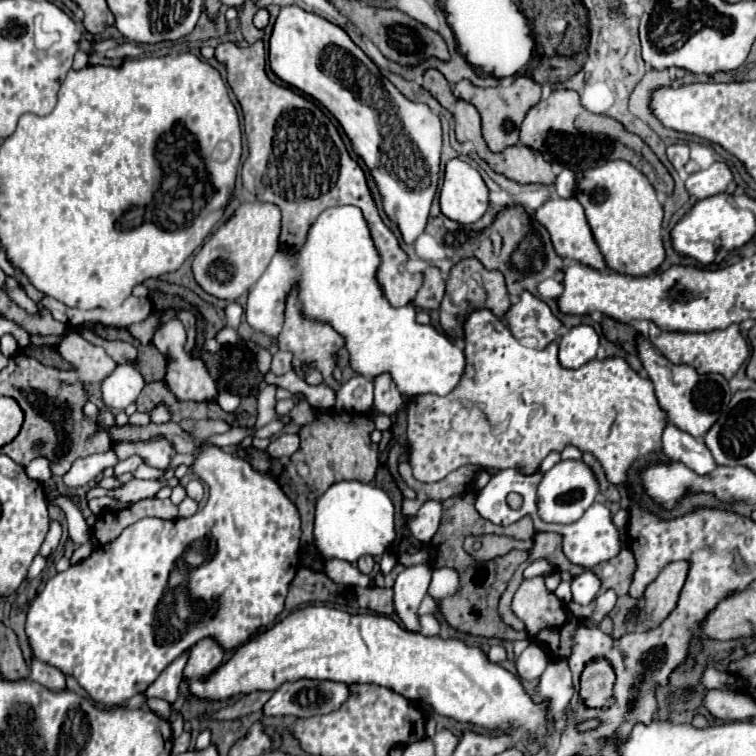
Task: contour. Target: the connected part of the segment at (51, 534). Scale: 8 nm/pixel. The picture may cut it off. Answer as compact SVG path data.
M50 521L50 529L48 529L46 539L44 539L42 547L40 547L40 553L42 553L44 557L48 557L48 555L52 555L52 553L56 551L56 547L58 547L58 543L60 543L60 535L62 535L60 523L58 523L58 521Z

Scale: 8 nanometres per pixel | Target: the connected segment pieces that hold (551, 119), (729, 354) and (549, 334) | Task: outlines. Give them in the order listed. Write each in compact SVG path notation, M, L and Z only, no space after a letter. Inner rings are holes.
M566 89L554 91L546 101L534 105L528 111L520 129L520 143L540 151L548 163L556 163L578 173L590 167L604 165L606 161L624 159L630 161L636 169L640 169L656 191L672 195L674 179L668 173L668 169L662 165L662 161L652 153L652 149L646 143L642 143L642 149L632 149L630 145L634 145L634 141L638 141L638 137L634 139L628 131L624 131L624 127L618 121L590 113L580 105L580 95L576 91Z
M650 323L650 341L668 361L692 365L698 373L720 373L726 379L730 379L748 357L748 345L736 323L726 329L716 329L710 333L666 331L666 329L658 329L658 325Z
M522 293L520 301L510 307L504 321L508 323L512 335L516 339L534 337L538 341L538 349L544 349L552 341L558 339L558 331L562 323L552 315L550 307L534 297L532 293Z

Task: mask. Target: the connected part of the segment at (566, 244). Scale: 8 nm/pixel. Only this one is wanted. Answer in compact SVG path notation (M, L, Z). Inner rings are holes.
M570 197L570 199L550 199L544 203L544 207L540 207L536 211L536 219L548 229L550 237L552 237L552 245L556 249L556 253L560 257L566 257L566 259L576 259L578 263L584 263L584 265L590 265L594 269L606 269L606 261L594 241L594 235L590 233L590 225L586 225L586 213L582 209L582 205Z

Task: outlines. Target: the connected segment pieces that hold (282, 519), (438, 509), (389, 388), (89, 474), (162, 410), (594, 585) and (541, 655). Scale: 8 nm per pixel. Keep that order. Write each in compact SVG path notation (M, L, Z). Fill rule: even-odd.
M210 447L208 451L202 451L194 463L194 473L210 485L210 505L206 505L204 509L200 509L198 513L194 513L192 517L186 519L156 519L156 517L144 517L142 521L136 521L134 525L126 527L114 541L102 545L100 549L96 549L90 559L84 559L78 565L70 565L70 569L66 569L64 573L58 573L56 577L52 577L44 591L38 593L36 601L32 603L30 611L28 611L28 619L26 619L26 633L28 633L28 641L30 641L30 649L34 653L34 657L38 657L40 661L58 667L62 673L70 673L80 687L98 703L102 705L118 705L124 703L126 699L144 693L146 687L156 681L156 677L176 659L180 657L186 649L194 647L202 637L214 637L216 641L222 643L224 651L232 651L238 645L242 645L244 641L248 641L254 633L258 633L260 629L272 625L276 621L276 617L282 613L284 609L284 599L286 599L286 591L290 581L296 575L296 565L298 565L298 549L300 549L301 519L296 505L284 495L284 491L280 489L280 485L268 477L258 473L256 469L252 469L252 465L238 457L238 455L230 455L224 453L220 447ZM190 601L192 605L198 609L194 611L194 615L190 615Z
M426 501L424 507L420 507L420 511L412 517L410 521L410 529L414 533L416 539L420 539L422 543L430 543L434 533L438 533L442 523L442 501Z
M380 373L374 377L374 407L390 417L402 407L402 393L398 393L390 373Z
M112 449L98 457L82 457L82 459L74 461L74 465L62 475L62 479L68 487L82 487L82 485L90 483L98 473L102 473L110 465L116 465L116 457L114 457Z
M164 403L156 405L156 407L150 411L150 421L152 421L152 423L166 423L170 417L172 417L172 415L170 415L170 409L168 409Z
M584 571L582 575L572 579L572 599L580 605L588 605L600 591L600 579L592 571Z
M530 643L530 645L524 649L524 653L518 657L516 669L518 669L518 675L520 675L522 679L532 681L532 679L538 679L538 677L544 673L546 665L548 665L548 655L546 655L546 651L544 651L538 643Z

